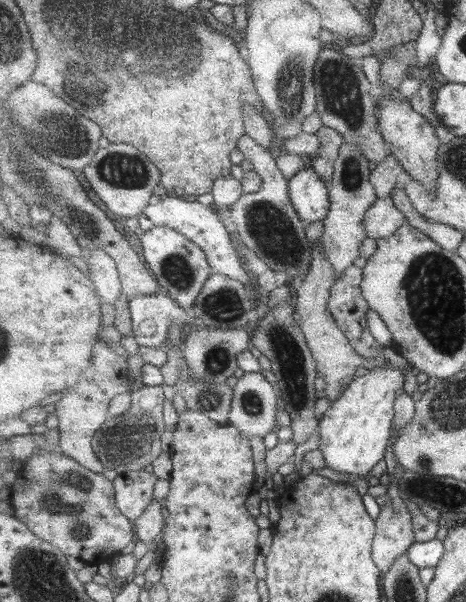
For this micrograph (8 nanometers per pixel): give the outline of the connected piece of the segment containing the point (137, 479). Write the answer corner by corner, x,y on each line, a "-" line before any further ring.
132,471
128,474
118,474
113,480
117,491
118,508
131,520
140,518
150,503
154,501
154,484
156,477
153,473

